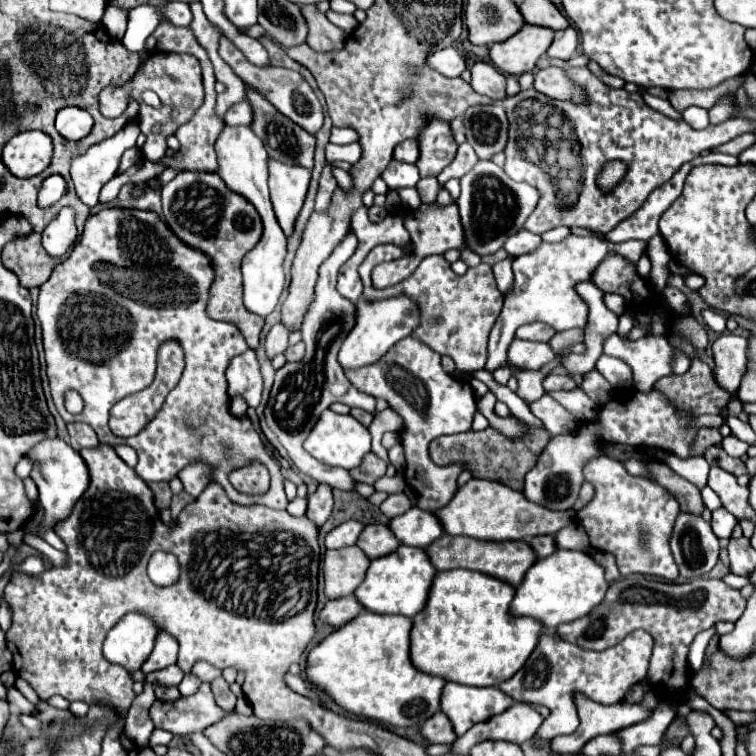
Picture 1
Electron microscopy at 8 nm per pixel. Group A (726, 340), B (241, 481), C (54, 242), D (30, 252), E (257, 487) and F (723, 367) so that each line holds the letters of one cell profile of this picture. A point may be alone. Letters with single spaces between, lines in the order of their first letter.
A F
B E
C
D

